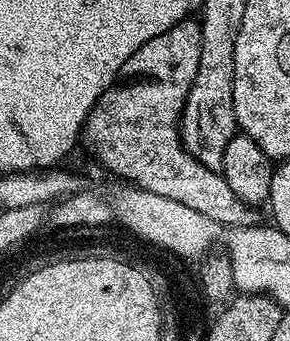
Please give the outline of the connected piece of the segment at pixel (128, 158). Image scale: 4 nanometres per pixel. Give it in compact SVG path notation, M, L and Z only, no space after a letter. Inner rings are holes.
M199 20L180 21L170 27L162 35L154 35L150 43L142 43L130 59L121 67L116 76L116 83L96 100L95 107L84 120L82 130L83 144L92 148L92 153L113 173L121 177L124 183L131 183L135 188L145 189L154 195L162 195L166 199L174 199L174 203L182 203L182 207L190 207L201 215L208 216L223 225L243 227L257 224L257 210L251 205L242 203L234 191L230 191L230 183L226 183L223 173L202 167L194 155L184 150L184 142L180 139L180 118L184 115L184 104L190 95L190 87L194 83L194 75L198 71L198 58L202 52L202 35Z

